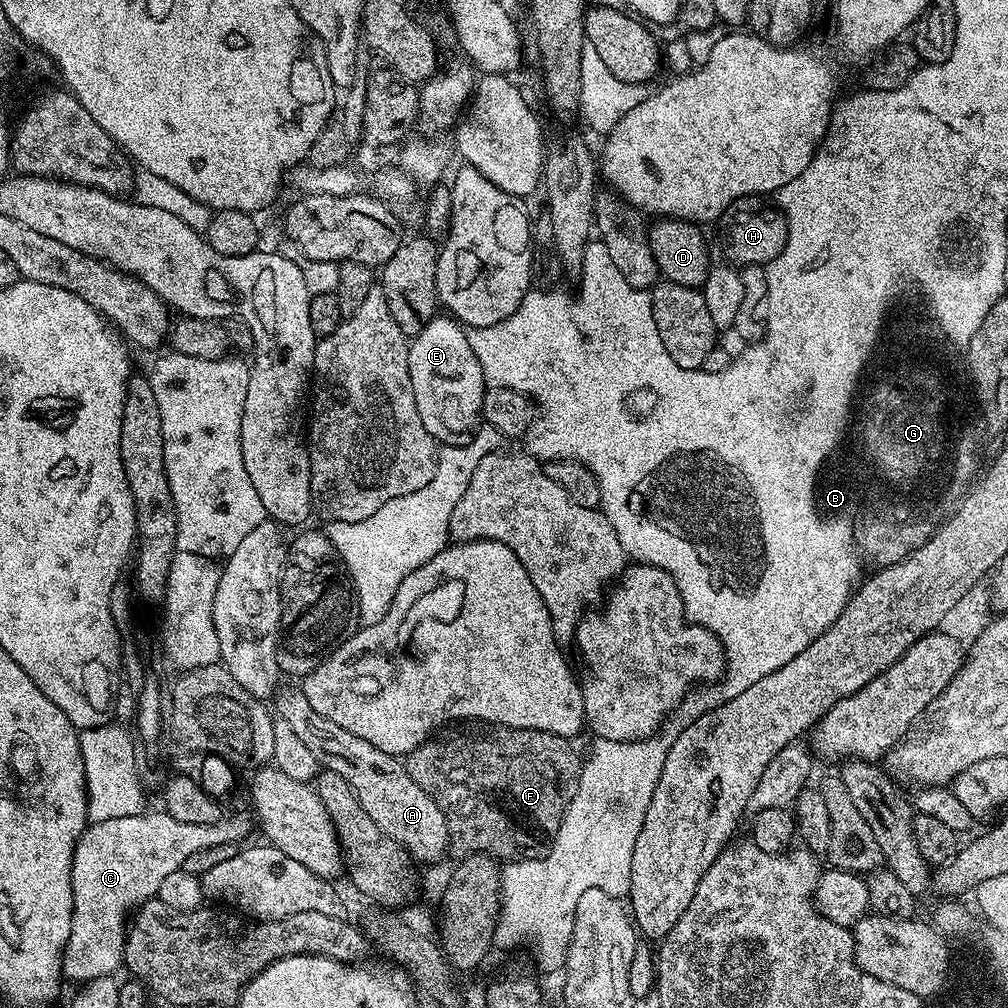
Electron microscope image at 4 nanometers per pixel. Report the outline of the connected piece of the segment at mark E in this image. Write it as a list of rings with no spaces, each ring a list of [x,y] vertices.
[[[443,315],[433,316],[418,335],[411,337],[408,346],[410,382],[414,386],[414,402],[418,406],[422,426],[426,426],[426,430],[430,430],[430,434],[441,445],[466,444],[481,423],[486,385],[478,357],[474,355],[474,350],[470,350],[467,331],[455,319]]]

